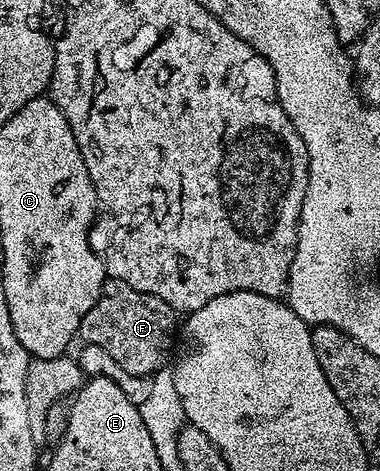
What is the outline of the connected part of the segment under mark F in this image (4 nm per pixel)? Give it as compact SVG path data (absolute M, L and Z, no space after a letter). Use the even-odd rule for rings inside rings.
M108 279L105 280L94 307L86 311L86 319L82 319L78 337L85 345L102 347L102 351L106 351L106 355L110 355L117 363L122 363L126 371L134 375L151 377L173 360L174 342L178 337L178 313L170 307L170 303L158 299L158 295L150 295L146 291L134 291L130 283Z

